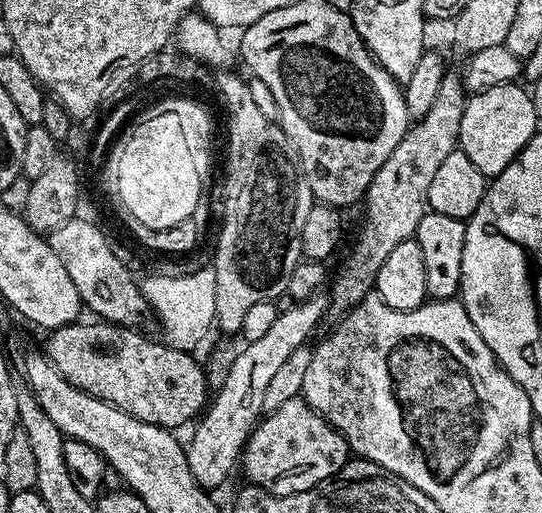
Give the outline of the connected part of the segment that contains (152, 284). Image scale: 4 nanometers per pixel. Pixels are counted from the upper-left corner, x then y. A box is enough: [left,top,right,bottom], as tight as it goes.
[140,269,216,352]

